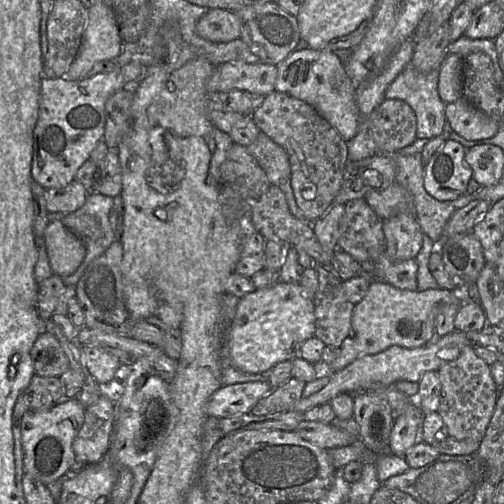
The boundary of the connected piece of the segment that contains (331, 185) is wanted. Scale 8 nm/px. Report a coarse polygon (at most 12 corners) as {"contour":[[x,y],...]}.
{"contour":[[267,94],[251,116],[287,153],[307,221],[331,207],[346,141],[315,108]]}

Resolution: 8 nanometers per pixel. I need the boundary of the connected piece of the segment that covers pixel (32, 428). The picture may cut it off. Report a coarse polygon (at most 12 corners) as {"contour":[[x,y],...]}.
{"contour":[[80,398],[22,418],[24,471],[71,475],[85,419]]}

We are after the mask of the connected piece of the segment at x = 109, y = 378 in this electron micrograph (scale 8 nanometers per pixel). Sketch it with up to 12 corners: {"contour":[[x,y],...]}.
{"contour":[[84,346],[93,378],[111,385],[121,362],[113,354]]}

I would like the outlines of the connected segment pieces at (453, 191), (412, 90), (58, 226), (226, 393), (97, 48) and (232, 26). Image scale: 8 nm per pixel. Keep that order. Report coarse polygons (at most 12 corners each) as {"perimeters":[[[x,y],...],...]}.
{"perimeters":[[[446,140],[424,169],[439,201],[467,193],[467,149]],[[439,69],[417,72],[408,87],[401,72],[385,99],[411,106],[416,137],[441,136],[445,107]],[[61,220],[43,238],[53,273],[73,274],[85,243]],[[260,381],[221,386],[206,413],[217,418],[250,413],[272,389]],[[88,8],[78,54],[62,78],[86,78],[123,40],[113,9]],[[210,8],[196,23],[204,39],[240,38],[234,11]]]}

